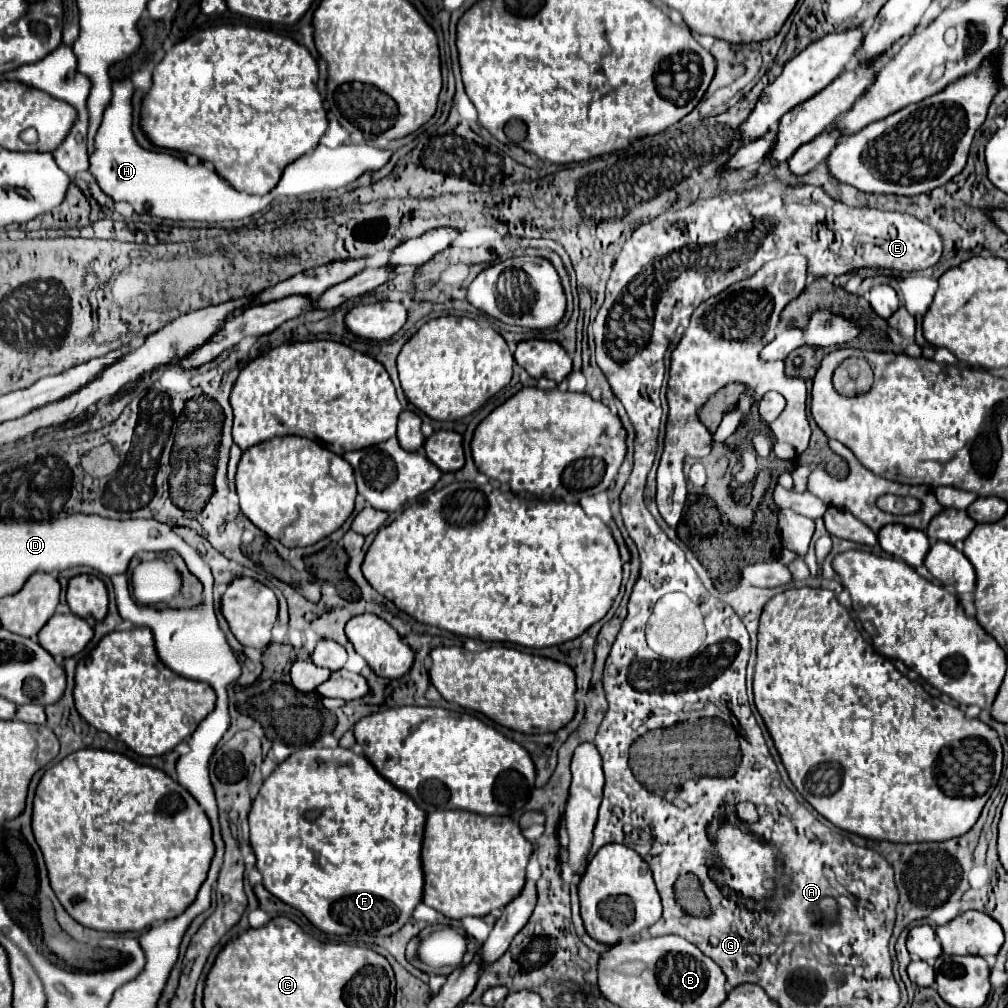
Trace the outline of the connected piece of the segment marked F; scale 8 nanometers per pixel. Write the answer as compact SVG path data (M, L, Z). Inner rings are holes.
M306 747L306 749L296 751L290 759L280 763L272 771L272 775L264 781L264 785L260 787L260 791L258 791L258 795L252 803L248 823L250 823L250 843L252 843L252 849L254 849L254 855L256 855L256 867L264 877L264 887L272 895L276 895L278 899L288 903L290 907L302 911L312 925L316 925L320 931L324 931L328 935L362 935L362 933L394 935L410 921L416 905L422 903L424 871L422 871L420 851L422 851L422 837L424 837L424 825L426 825L426 811L420 809L412 801L412 797L408 797L404 791L400 791L392 783L388 783L364 755L358 755L352 749L344 749L344 747L334 749ZM309 810L320 811L320 815L314 821L309 821L304 816Z

